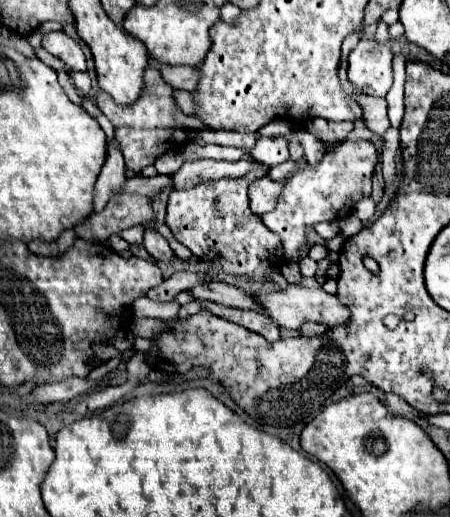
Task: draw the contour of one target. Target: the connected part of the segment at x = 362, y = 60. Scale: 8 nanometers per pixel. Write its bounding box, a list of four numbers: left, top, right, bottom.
[348,37,392,97]

